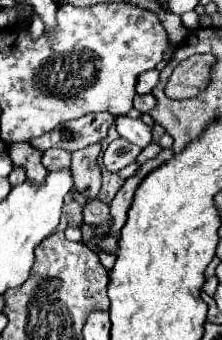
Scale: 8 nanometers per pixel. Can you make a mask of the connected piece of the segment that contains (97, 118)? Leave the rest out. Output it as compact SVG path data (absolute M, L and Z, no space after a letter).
M96 112L96 114L86 114L76 120L62 122L56 130L50 130L48 134L42 134L32 140L32 146L38 150L48 150L48 148L64 148L64 150L82 150L92 144L100 144L108 128L114 124L114 116L108 112Z

